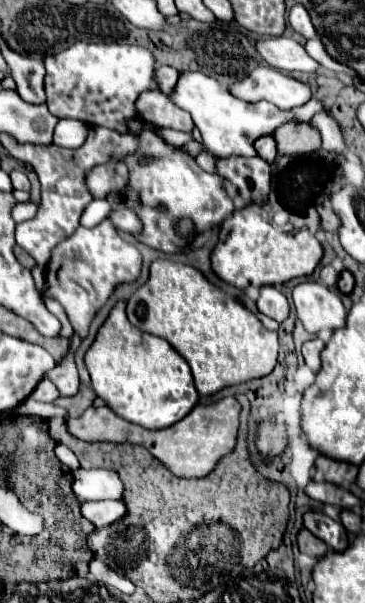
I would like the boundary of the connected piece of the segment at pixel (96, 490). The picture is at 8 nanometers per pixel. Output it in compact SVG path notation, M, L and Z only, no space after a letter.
M92 468L74 470L74 494L80 502L86 500L120 500L124 492L124 484L114 470L104 468Z

